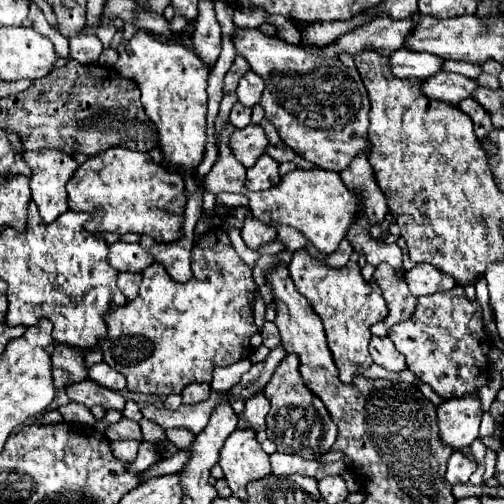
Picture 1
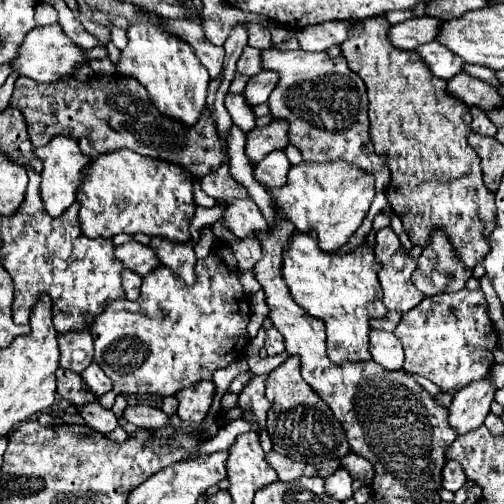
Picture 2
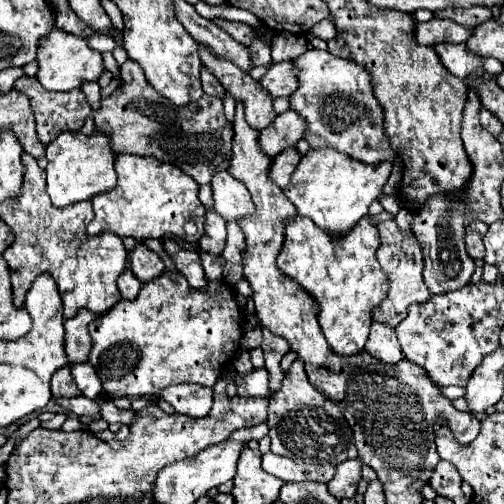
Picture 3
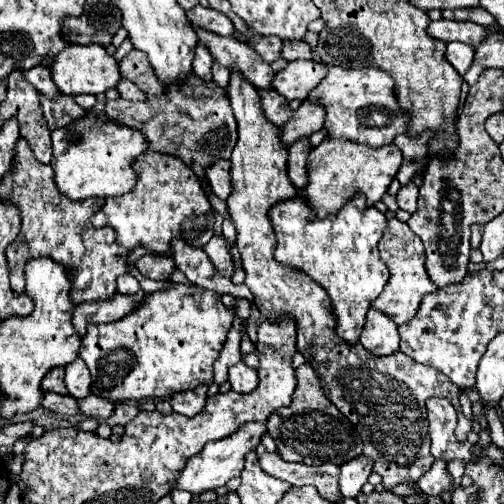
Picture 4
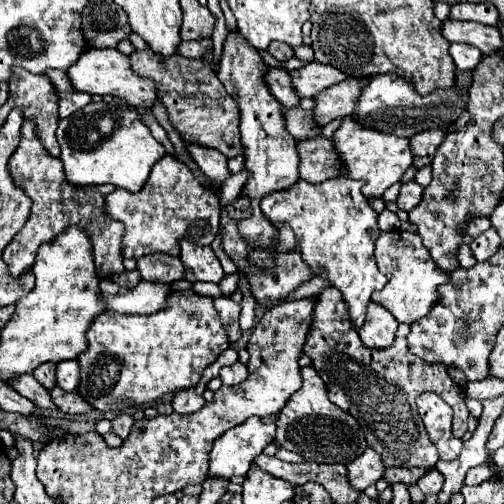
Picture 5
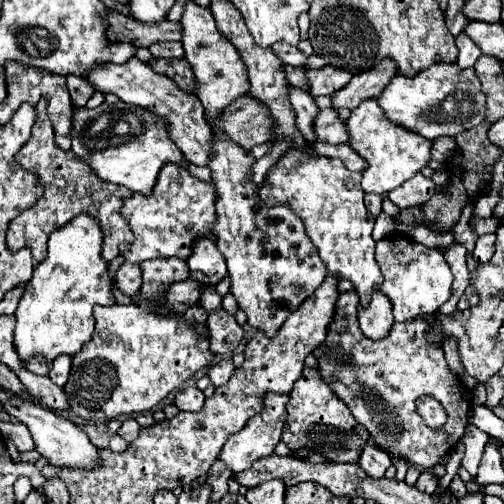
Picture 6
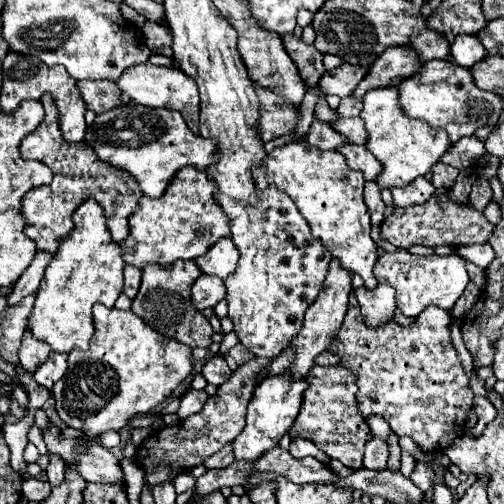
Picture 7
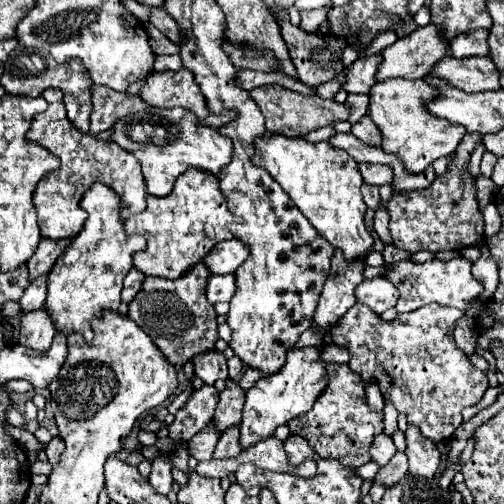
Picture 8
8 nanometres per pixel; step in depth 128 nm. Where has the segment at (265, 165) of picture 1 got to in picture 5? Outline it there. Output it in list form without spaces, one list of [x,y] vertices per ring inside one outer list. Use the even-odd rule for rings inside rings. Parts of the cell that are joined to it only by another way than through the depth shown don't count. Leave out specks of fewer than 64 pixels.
[[[318,136],[298,142],[300,178],[306,182],[324,182],[342,172],[342,160],[332,148],[332,140]]]

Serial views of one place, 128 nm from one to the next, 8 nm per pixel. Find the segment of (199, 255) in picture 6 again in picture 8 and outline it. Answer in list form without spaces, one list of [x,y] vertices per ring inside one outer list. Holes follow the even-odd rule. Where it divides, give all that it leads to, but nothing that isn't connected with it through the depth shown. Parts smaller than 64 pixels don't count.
[[[224,240],[208,252],[204,264],[208,264],[212,274],[232,274],[248,258],[248,246],[240,240]]]

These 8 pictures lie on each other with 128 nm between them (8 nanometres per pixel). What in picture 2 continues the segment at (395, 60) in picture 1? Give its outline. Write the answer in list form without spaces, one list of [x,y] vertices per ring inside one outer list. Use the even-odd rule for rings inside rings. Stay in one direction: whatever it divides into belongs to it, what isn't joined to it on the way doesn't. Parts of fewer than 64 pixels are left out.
[[[428,42],[420,48],[416,48],[416,54],[428,64],[428,68],[438,78],[450,80],[452,76],[456,76],[458,72],[464,70],[464,60],[460,60],[458,56],[452,56],[452,52],[448,52],[448,48],[444,48],[444,44]]]

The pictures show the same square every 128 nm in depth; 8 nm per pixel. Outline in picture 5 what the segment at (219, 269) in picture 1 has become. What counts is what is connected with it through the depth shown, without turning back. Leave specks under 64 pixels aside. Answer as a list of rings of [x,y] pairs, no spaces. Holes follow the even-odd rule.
[[[184,290],[170,296],[168,304],[170,308],[154,314],[144,314],[144,316],[136,316],[136,314],[124,316],[124,314],[106,310],[94,318],[86,334],[88,350],[76,358],[80,364],[78,394],[92,408],[100,412],[108,412],[108,410],[124,412],[128,408],[154,402],[164,394],[192,388],[198,384],[204,368],[214,364],[218,356],[228,348],[226,330],[218,318],[218,312],[214,310],[210,296],[200,296],[200,294],[194,294],[192,290]]]

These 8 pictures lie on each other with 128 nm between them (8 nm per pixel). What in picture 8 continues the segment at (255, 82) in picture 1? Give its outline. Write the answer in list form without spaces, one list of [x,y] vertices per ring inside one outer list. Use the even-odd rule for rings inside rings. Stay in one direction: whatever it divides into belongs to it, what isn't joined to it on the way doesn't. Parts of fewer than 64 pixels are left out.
[[[380,54],[368,56],[368,58],[360,58],[356,60],[350,68],[348,68],[348,78],[344,88],[348,92],[358,92],[358,94],[368,94],[368,88],[372,88],[372,84],[376,84],[376,70],[382,62]]]

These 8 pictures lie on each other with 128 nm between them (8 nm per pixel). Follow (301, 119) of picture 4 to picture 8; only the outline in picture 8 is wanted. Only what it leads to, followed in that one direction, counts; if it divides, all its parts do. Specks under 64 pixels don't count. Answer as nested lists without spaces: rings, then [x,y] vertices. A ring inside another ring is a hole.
[[[428,24],[416,28],[410,36],[400,38],[396,44],[382,52],[382,64],[378,68],[378,80],[388,78],[424,78],[430,68],[450,52],[450,42],[444,40],[440,26]]]

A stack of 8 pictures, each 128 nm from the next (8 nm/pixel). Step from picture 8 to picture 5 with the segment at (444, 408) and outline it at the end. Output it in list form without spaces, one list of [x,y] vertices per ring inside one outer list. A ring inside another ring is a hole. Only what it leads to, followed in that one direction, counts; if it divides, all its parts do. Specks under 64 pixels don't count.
[[[326,288],[318,294],[314,324],[308,332],[304,354],[312,358],[312,366],[324,380],[330,400],[360,422],[366,432],[368,446],[382,456],[386,466],[432,468],[440,456],[420,420],[414,402],[416,396],[422,392],[436,392],[446,404],[452,406],[452,434],[456,438],[466,434],[468,408],[464,404],[462,388],[448,376],[444,364],[428,364],[408,352],[408,332],[410,324],[400,324],[392,346],[384,350],[366,348],[358,336],[358,330],[352,328],[352,320],[348,320],[348,308],[340,292],[336,292],[336,288]]]

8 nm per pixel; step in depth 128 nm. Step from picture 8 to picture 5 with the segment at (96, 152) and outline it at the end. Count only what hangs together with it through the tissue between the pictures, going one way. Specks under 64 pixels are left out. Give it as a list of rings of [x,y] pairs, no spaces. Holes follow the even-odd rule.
[[[26,120],[22,124],[22,140],[18,150],[12,154],[8,168],[12,172],[14,182],[32,198],[30,216],[24,228],[12,238],[12,242],[4,250],[4,260],[14,278],[18,278],[24,270],[28,270],[34,264],[40,244],[44,244],[46,240],[52,240],[68,226],[80,226],[90,236],[94,246],[96,272],[100,272],[102,280],[110,272],[116,272],[116,274],[124,272],[124,266],[122,266],[124,224],[120,224],[118,220],[112,220],[112,216],[104,212],[104,198],[114,190],[110,184],[104,184],[100,188],[76,188],[74,184],[68,184],[60,158],[50,156],[48,150],[40,144],[40,138],[36,136],[36,124],[32,124],[32,120]]]

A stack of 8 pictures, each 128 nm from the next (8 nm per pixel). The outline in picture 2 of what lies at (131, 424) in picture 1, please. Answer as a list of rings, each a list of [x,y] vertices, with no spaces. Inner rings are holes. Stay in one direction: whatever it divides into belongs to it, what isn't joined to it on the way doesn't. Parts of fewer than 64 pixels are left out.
[[[92,400],[92,402],[84,404],[84,406],[78,406],[78,414],[86,420],[86,426],[90,426],[96,432],[108,434],[114,428],[118,428],[118,420],[112,414],[112,410],[102,408],[102,404],[98,400]]]

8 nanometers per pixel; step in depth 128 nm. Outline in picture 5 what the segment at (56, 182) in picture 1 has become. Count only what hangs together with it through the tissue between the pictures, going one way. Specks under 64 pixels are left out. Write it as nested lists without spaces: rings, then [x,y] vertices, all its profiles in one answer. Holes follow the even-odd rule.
[[[104,100],[90,102],[80,112],[60,120],[56,136],[62,148],[60,160],[64,162],[64,172],[76,186],[114,184],[116,188],[140,192],[152,166],[166,154],[136,110],[122,110],[114,102]]]

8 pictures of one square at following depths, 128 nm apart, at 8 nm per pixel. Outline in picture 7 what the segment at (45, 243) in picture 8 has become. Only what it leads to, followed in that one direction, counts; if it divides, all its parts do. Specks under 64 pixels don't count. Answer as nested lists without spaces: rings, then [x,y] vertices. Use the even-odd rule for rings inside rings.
[[[36,252],[34,260],[28,266],[28,270],[24,272],[24,276],[20,276],[20,280],[14,284],[14,292],[8,296],[8,302],[10,304],[16,304],[24,296],[36,292],[36,288],[40,286],[40,280],[42,280],[44,270],[50,264],[50,260],[52,260],[52,254],[50,252]]]

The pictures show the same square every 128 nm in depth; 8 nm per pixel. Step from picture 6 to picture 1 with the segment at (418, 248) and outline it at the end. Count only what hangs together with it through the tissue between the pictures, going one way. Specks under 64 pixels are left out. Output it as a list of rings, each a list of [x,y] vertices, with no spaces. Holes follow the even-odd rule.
[[[380,264],[376,268],[374,282],[380,286],[390,312],[388,312],[388,318],[384,318],[382,322],[372,326],[372,334],[384,336],[384,334],[388,334],[390,326],[404,322],[412,316],[412,312],[416,308],[416,298],[410,294],[404,276],[396,276],[396,272],[392,272],[392,268],[388,268],[388,264]]]

